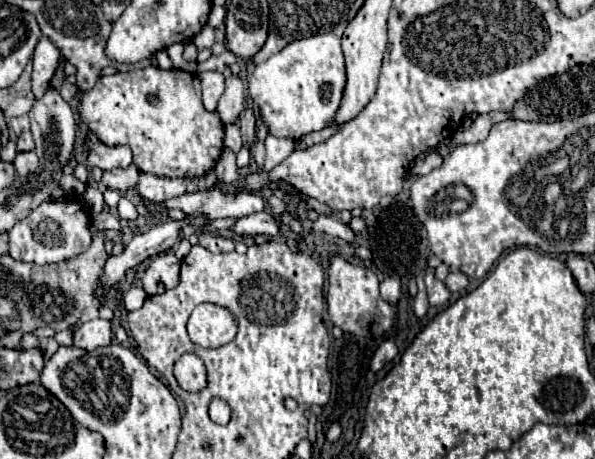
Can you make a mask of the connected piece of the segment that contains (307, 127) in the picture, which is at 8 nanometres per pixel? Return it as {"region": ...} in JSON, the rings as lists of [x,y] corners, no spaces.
{"region":[[[329,32],[295,40],[279,54],[273,54],[263,64],[257,64],[249,82],[249,96],[259,108],[259,118],[267,126],[269,134],[299,140],[305,134],[323,130],[333,124],[347,82],[341,38]]]}

